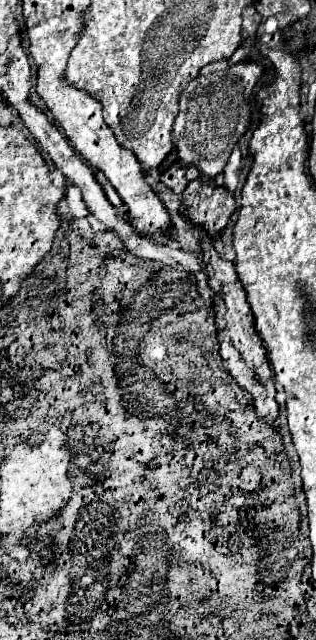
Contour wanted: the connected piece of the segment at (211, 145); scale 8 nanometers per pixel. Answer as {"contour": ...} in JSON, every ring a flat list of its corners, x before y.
{"contour":[[219,60,219,62,211,62,207,66,203,66,199,70,199,76,187,86,185,92,179,94,179,114,175,118,173,124,173,144,177,150,177,162,181,164,181,168,187,166,197,166,201,170,201,174,209,180,213,180,215,176,219,176,233,152,233,148,237,146,239,138,247,132,249,122,251,122,251,92,255,88,255,84,261,80,265,68,261,64,255,62,237,62,231,64,229,60]]}

